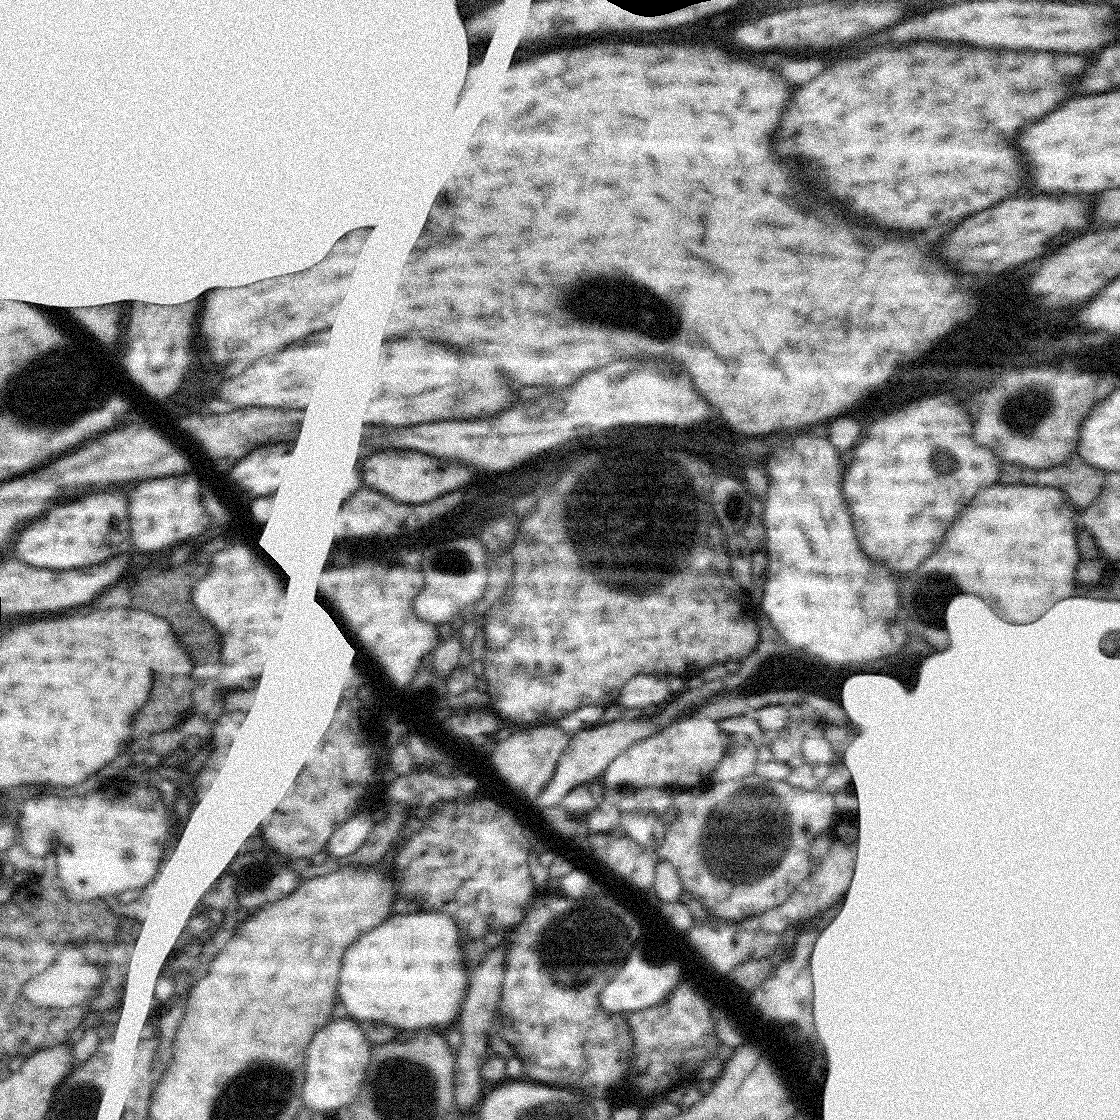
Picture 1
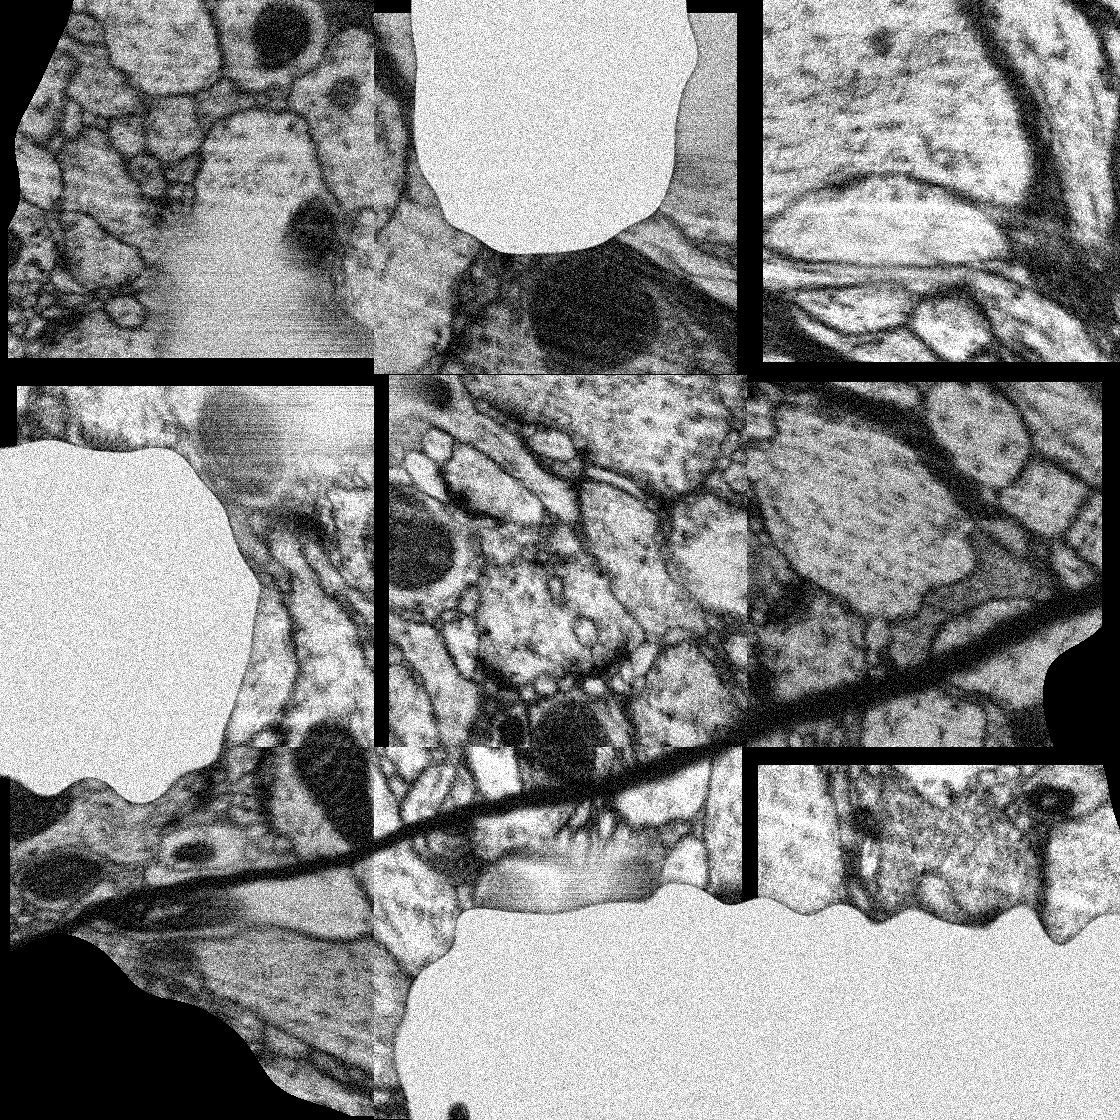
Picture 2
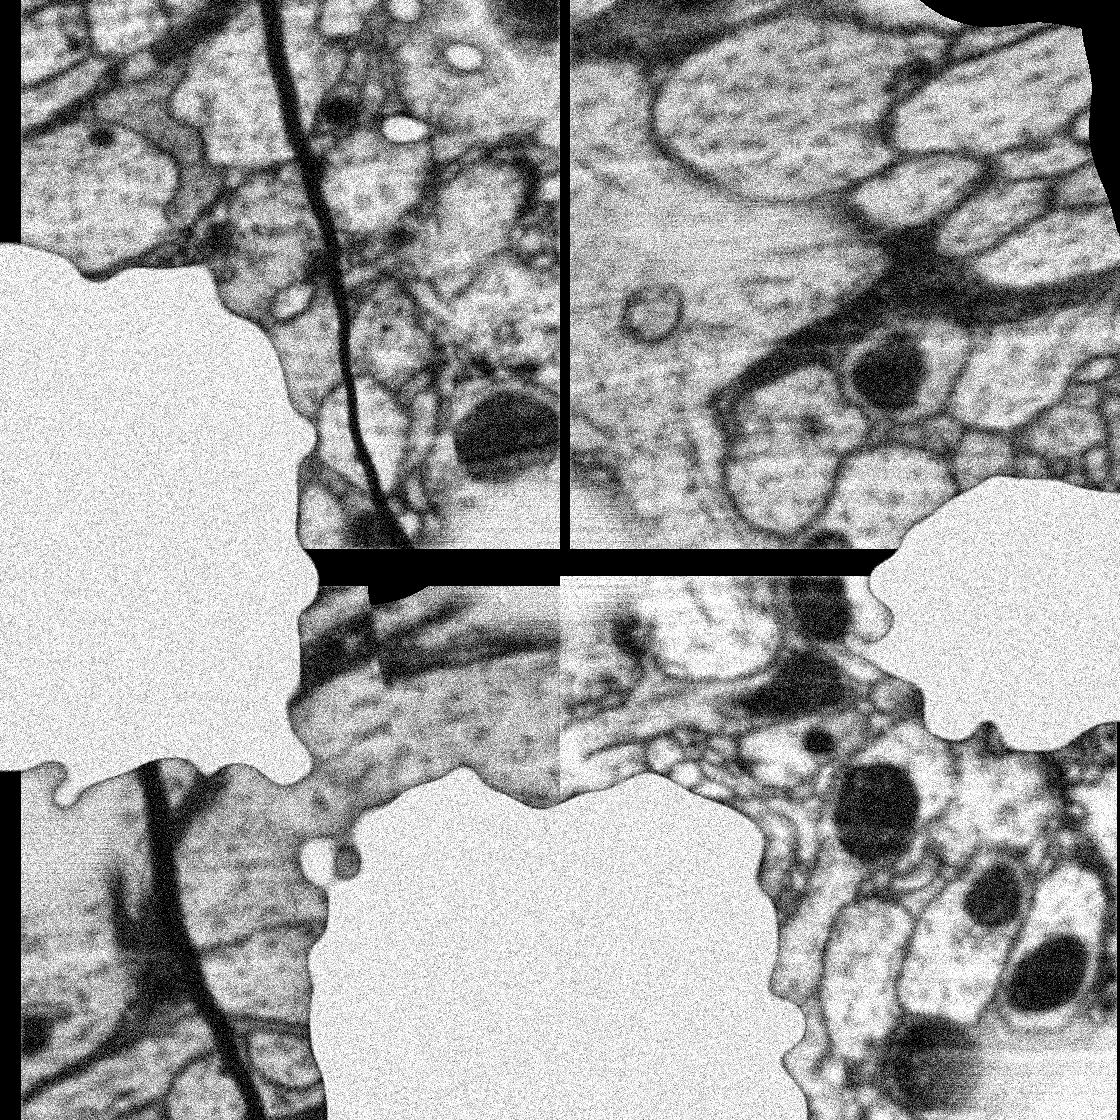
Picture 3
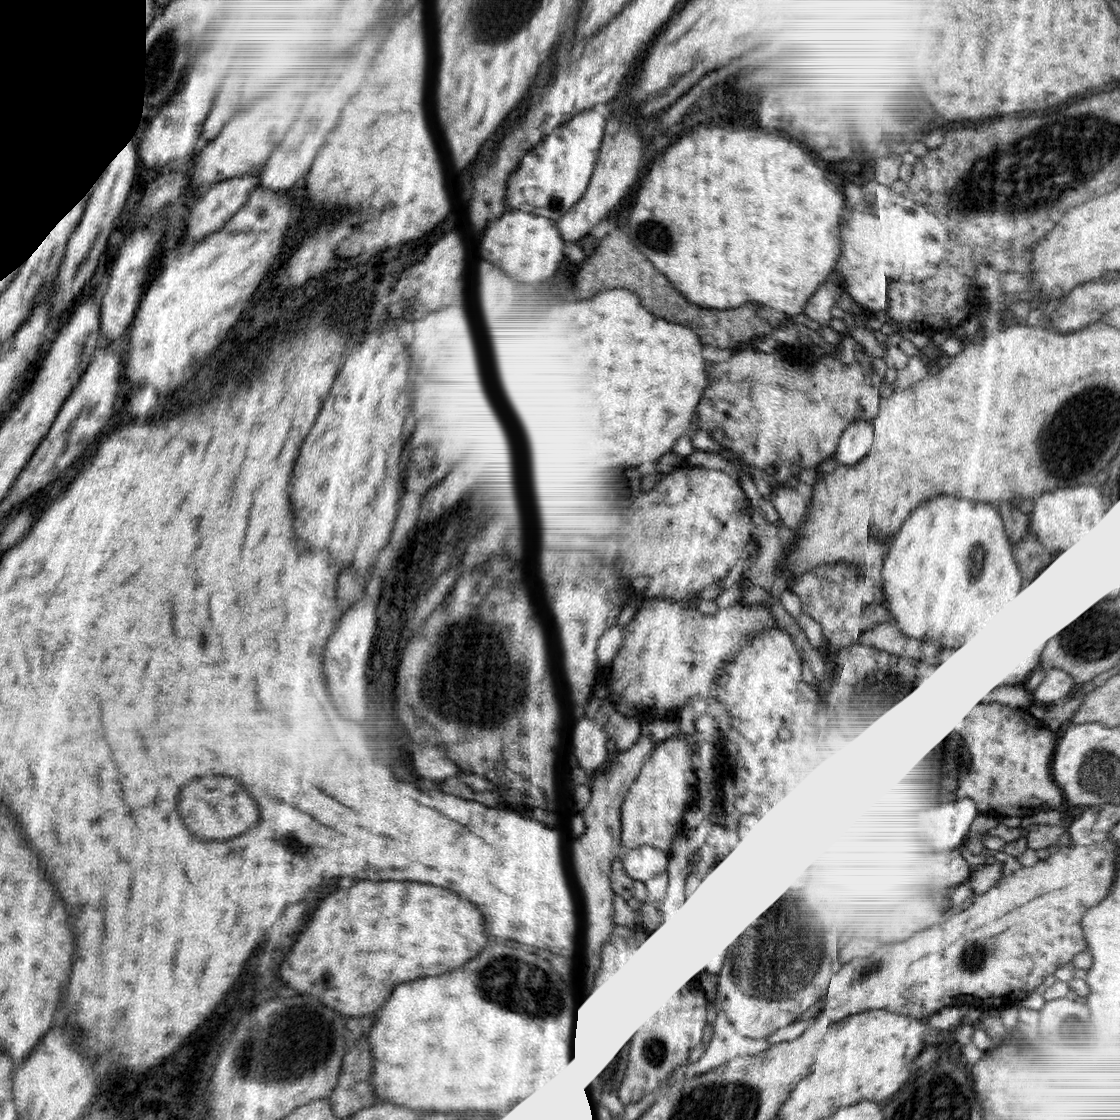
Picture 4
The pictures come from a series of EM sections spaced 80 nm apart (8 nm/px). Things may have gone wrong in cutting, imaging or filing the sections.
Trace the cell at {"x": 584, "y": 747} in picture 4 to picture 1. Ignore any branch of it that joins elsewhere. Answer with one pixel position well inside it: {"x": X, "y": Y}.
{"x": 641, "y": 691}

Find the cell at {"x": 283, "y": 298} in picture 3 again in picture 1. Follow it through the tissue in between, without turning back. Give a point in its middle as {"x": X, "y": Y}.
{"x": 348, "y": 838}

